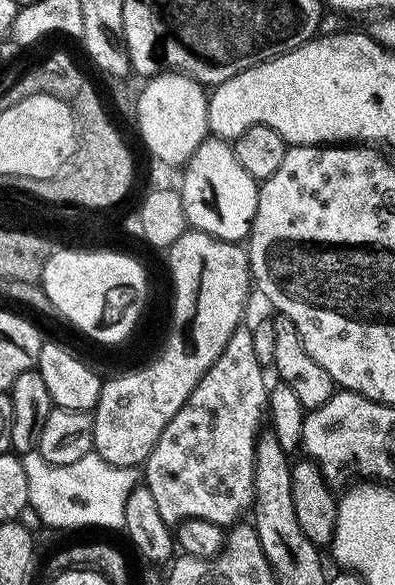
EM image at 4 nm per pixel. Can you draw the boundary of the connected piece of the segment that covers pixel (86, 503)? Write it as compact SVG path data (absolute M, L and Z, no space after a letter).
M38 450L23 453L22 459L26 466L26 483L30 489L28 506L38 510L38 518L45 529L123 529L126 498L138 480L133 469L114 466L94 450L78 458L78 462L65 464L46 462Z

